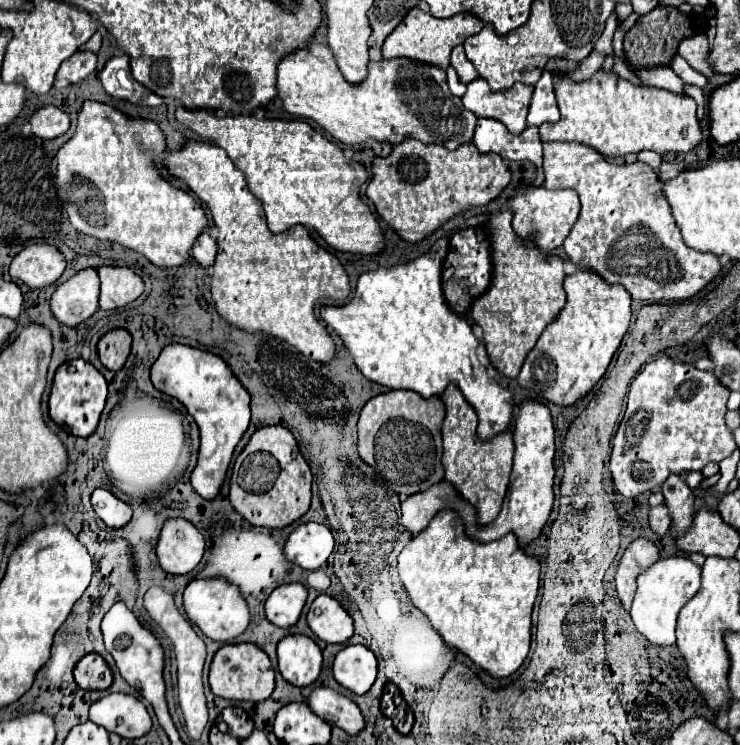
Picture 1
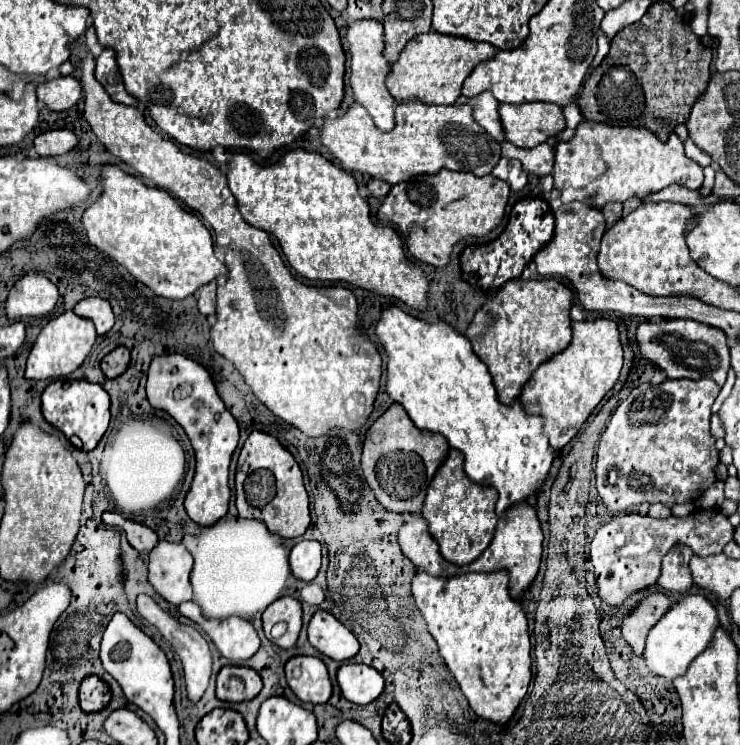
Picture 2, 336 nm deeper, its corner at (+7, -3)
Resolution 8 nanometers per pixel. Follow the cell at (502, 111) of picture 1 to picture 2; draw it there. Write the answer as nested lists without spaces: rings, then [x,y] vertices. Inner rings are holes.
[[[534,102],[528,106],[500,104],[500,118],[506,140],[518,148],[534,148],[566,128],[562,110],[544,102]]]

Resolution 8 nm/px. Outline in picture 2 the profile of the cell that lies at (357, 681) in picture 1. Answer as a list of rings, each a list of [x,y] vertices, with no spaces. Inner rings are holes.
[[[344,664],[338,670],[338,684],[348,702],[370,704],[384,692],[382,674],[366,664]]]

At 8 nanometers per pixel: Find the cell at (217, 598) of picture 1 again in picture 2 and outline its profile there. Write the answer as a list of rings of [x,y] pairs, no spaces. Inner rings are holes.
[[[182,602],[178,610],[182,616],[196,622],[210,636],[220,654],[228,660],[248,660],[260,648],[260,638],[248,620],[236,616],[224,620],[208,620],[202,616],[200,606],[194,602]]]

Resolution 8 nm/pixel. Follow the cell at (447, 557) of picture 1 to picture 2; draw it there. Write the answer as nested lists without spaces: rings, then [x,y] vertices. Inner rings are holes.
[[[496,570],[456,578],[434,578],[418,572],[412,580],[412,594],[470,708],[482,720],[508,724],[532,680],[528,620],[520,604],[508,594],[508,572]]]

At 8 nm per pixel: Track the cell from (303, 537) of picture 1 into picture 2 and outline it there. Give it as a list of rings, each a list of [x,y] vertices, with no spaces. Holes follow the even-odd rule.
[[[302,540],[290,552],[290,570],[298,580],[310,582],[320,570],[320,542]]]

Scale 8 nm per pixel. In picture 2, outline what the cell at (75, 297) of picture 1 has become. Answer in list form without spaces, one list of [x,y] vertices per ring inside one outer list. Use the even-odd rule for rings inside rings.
[[[64,312],[56,318],[52,318],[40,332],[40,336],[36,338],[30,356],[28,356],[28,364],[26,364],[26,378],[28,380],[58,380],[58,378],[66,378],[70,376],[74,370],[78,370],[82,366],[82,362],[86,360],[86,356],[90,354],[92,346],[96,342],[96,330],[92,326],[92,322],[88,322],[86,318],[76,318],[74,312]]]

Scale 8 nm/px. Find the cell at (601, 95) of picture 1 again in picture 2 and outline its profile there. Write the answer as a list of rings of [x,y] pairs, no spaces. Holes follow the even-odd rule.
[[[582,120],[570,142],[556,144],[554,186],[560,190],[562,204],[580,200],[596,210],[608,202],[626,202],[630,198],[644,200],[670,184],[698,190],[702,186],[702,168],[684,154],[684,146],[676,134],[660,142],[646,128],[618,128]]]

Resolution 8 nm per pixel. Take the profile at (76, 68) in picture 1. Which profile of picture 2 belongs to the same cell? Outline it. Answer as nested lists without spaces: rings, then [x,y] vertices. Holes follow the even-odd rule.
[[[58,76],[58,78],[50,78],[44,84],[40,84],[36,88],[36,96],[50,110],[64,112],[80,100],[82,86],[74,76]]]

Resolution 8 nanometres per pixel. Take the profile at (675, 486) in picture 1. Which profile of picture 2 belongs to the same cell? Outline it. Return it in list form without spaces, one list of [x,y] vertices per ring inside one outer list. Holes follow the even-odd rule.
[[[678,546],[678,550],[672,550],[672,554],[666,554],[662,574],[660,574],[660,588],[686,594],[692,588],[692,574],[688,568],[688,562],[692,558],[692,550],[688,546]]]

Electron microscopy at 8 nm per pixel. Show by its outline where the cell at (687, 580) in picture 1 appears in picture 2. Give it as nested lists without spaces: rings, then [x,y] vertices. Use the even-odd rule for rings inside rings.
[[[686,594],[676,602],[664,618],[650,630],[648,640],[646,640],[646,650],[644,650],[644,660],[646,666],[650,668],[652,674],[662,676],[666,680],[674,680],[678,676],[686,674],[686,668],[690,662],[708,648],[708,644],[714,638],[714,632],[718,630],[720,620],[718,620],[718,610],[700,594]]]

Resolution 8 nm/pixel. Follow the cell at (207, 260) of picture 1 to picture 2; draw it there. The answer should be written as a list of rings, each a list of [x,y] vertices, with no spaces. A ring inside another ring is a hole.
[[[216,282],[202,286],[198,292],[198,310],[200,312],[216,312]]]

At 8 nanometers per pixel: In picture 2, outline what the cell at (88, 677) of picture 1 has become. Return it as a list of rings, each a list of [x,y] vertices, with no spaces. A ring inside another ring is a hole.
[[[98,676],[86,678],[80,686],[80,706],[84,712],[100,712],[110,702],[110,688]]]

